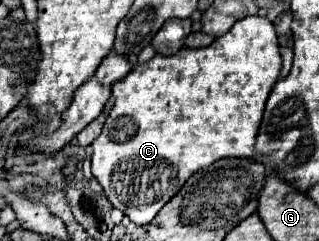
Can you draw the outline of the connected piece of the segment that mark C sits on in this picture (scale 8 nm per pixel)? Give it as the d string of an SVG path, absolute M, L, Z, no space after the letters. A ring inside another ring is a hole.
M245 16L243 20L237 20L233 24L233 28L229 30L229 34L233 34L233 48L229 42L229 36L221 36L219 40L215 40L213 44L205 46L205 48L181 48L177 54L173 56L153 56L149 62L145 64L137 64L133 66L133 70L113 82L111 86L111 96L113 96L113 108L107 116L107 122L103 126L103 132L93 140L91 148L93 148L93 156L91 156L91 172L97 178L97 182L103 186L109 202L113 204L113 208L119 208L127 218L131 218L135 224L149 224L155 214L179 192L179 188L187 182L187 178L195 172L199 172L201 168L211 166L215 160L219 158L251 158L257 156L253 150L255 144L255 136L261 124L261 116L263 116L263 108L267 102L267 96L273 88L273 84L279 80L279 72L281 72L281 54L279 54L279 42L277 42L277 34L275 28L269 20L261 18L261 16Z

